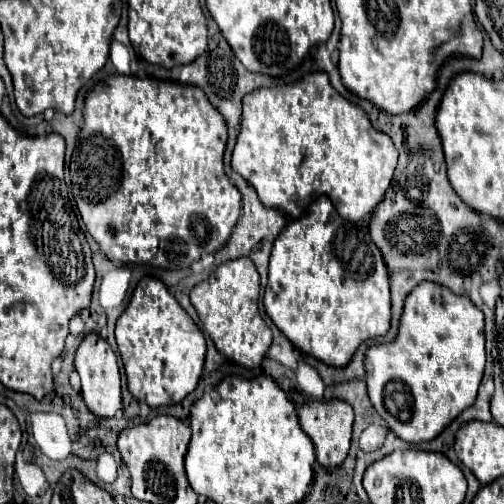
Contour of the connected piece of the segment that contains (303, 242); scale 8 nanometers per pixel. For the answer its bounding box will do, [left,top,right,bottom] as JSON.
[264,195,392,367]

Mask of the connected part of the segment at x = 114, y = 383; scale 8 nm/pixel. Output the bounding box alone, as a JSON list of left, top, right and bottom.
[74,333,122,417]

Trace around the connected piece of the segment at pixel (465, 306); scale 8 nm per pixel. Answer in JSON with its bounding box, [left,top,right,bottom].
[364,281,484,443]

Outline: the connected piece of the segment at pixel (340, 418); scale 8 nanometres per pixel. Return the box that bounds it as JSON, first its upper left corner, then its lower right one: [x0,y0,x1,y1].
[298,399,354,467]

